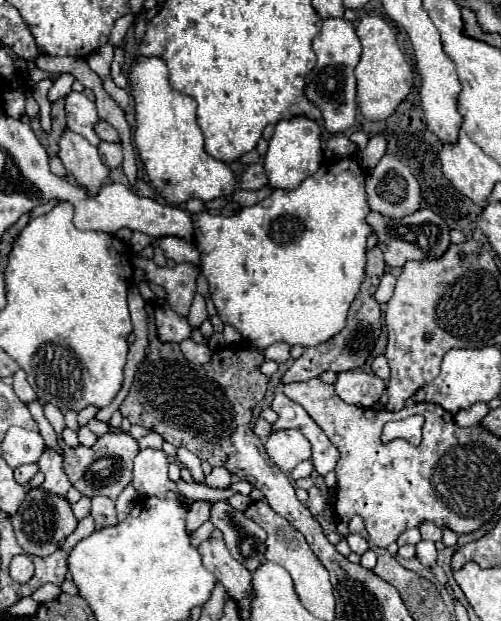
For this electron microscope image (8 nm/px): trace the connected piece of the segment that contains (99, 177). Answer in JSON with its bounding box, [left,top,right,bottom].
[60,129,108,193]

